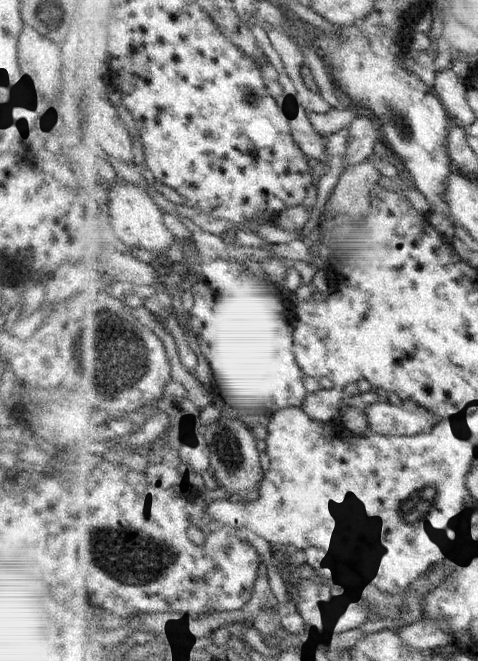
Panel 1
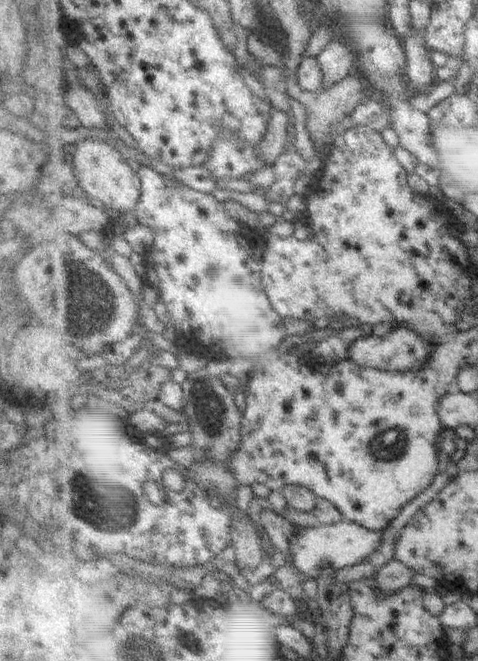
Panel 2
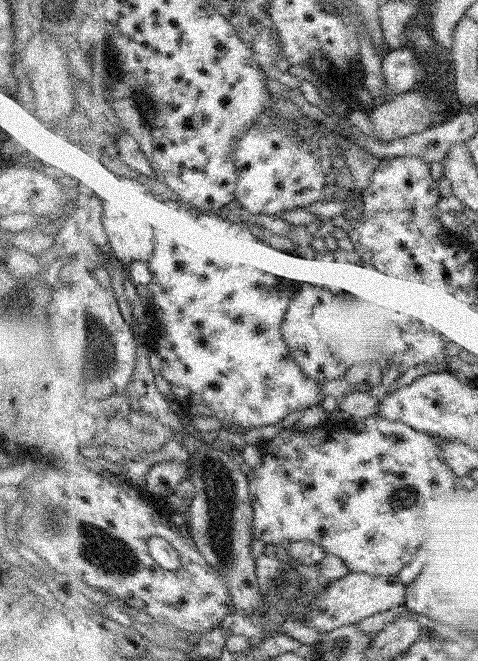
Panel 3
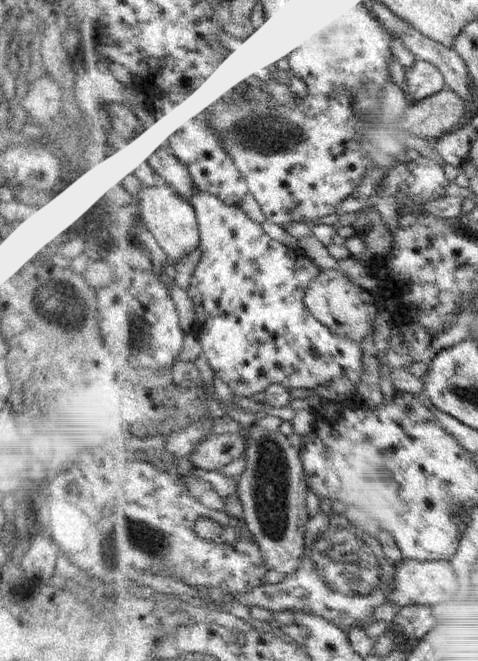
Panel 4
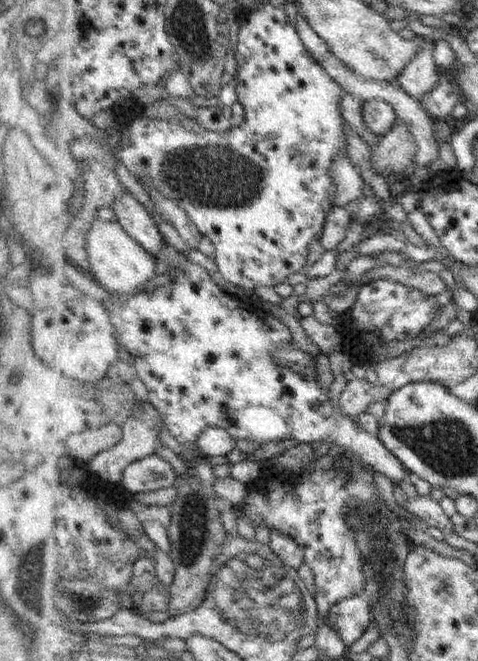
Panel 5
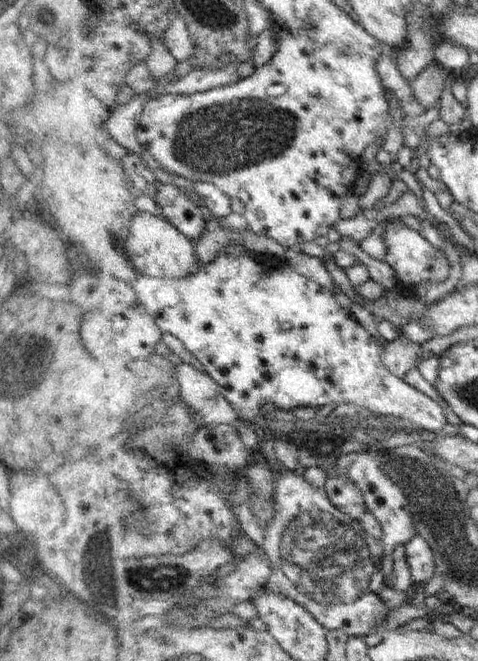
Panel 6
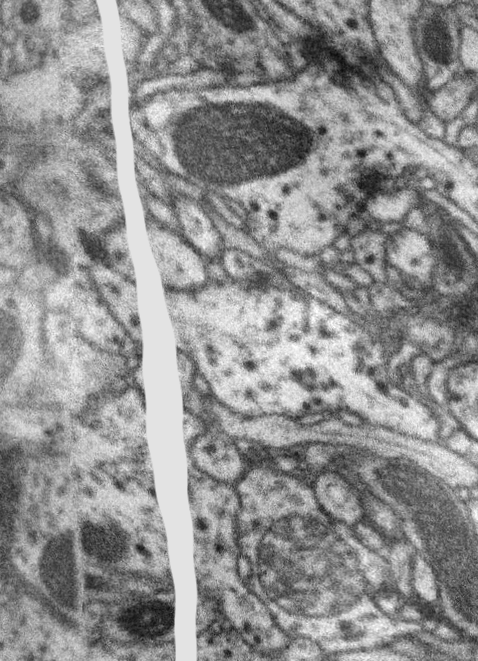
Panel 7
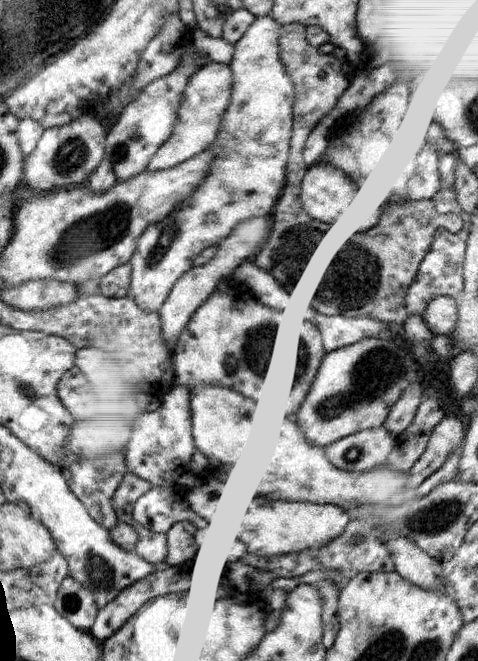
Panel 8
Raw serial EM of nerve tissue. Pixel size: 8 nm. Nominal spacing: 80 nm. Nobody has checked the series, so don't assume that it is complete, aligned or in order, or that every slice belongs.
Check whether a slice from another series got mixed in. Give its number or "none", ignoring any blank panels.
8

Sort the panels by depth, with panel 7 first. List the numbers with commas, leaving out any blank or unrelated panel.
7, 6, 5, 4, 3, 2, 1

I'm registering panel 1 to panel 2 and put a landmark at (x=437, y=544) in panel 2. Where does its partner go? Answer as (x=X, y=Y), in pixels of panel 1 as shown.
(x=452, y=612)

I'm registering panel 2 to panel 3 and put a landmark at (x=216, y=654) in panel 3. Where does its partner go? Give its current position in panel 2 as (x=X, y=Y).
(x=205, y=588)

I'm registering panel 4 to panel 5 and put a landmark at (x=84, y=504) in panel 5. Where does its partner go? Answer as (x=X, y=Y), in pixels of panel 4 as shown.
(x=153, y=482)

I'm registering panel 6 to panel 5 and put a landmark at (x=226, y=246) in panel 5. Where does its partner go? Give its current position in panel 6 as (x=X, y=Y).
(x=255, y=203)

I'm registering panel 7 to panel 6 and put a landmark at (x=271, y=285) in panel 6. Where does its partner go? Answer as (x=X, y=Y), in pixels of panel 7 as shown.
(x=270, y=296)

